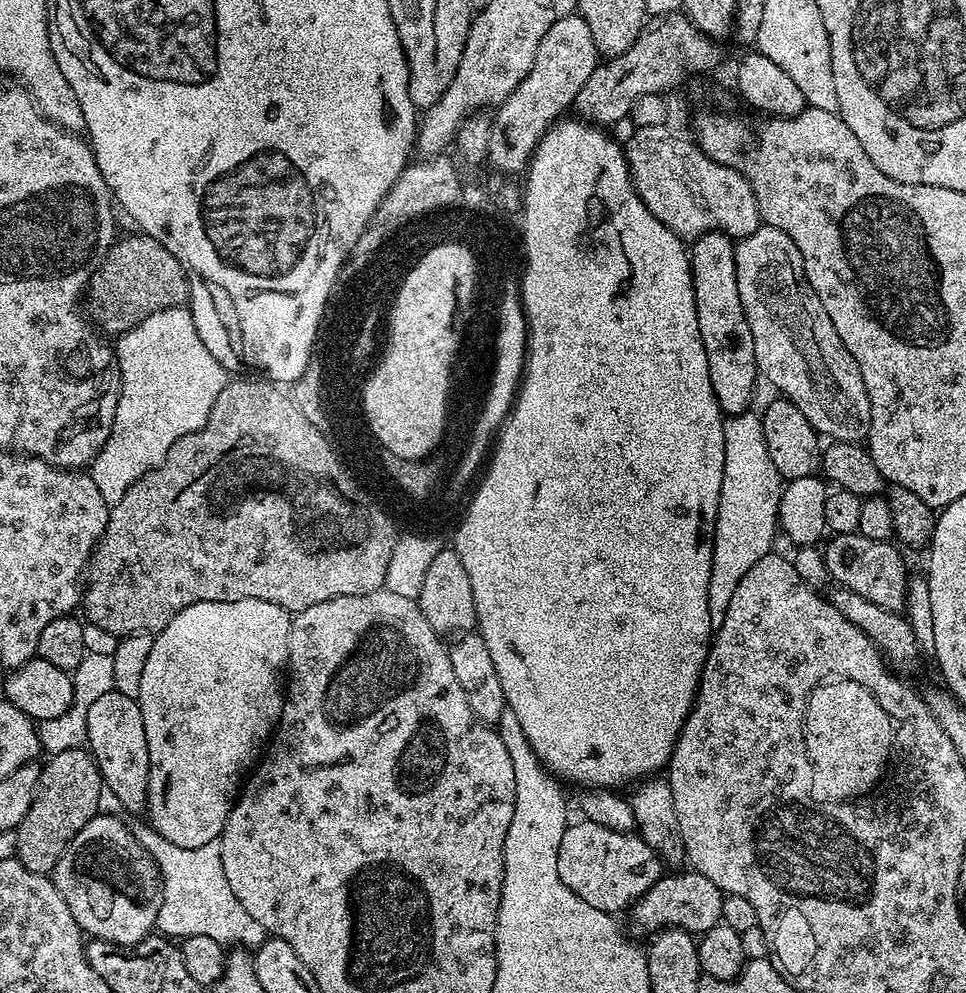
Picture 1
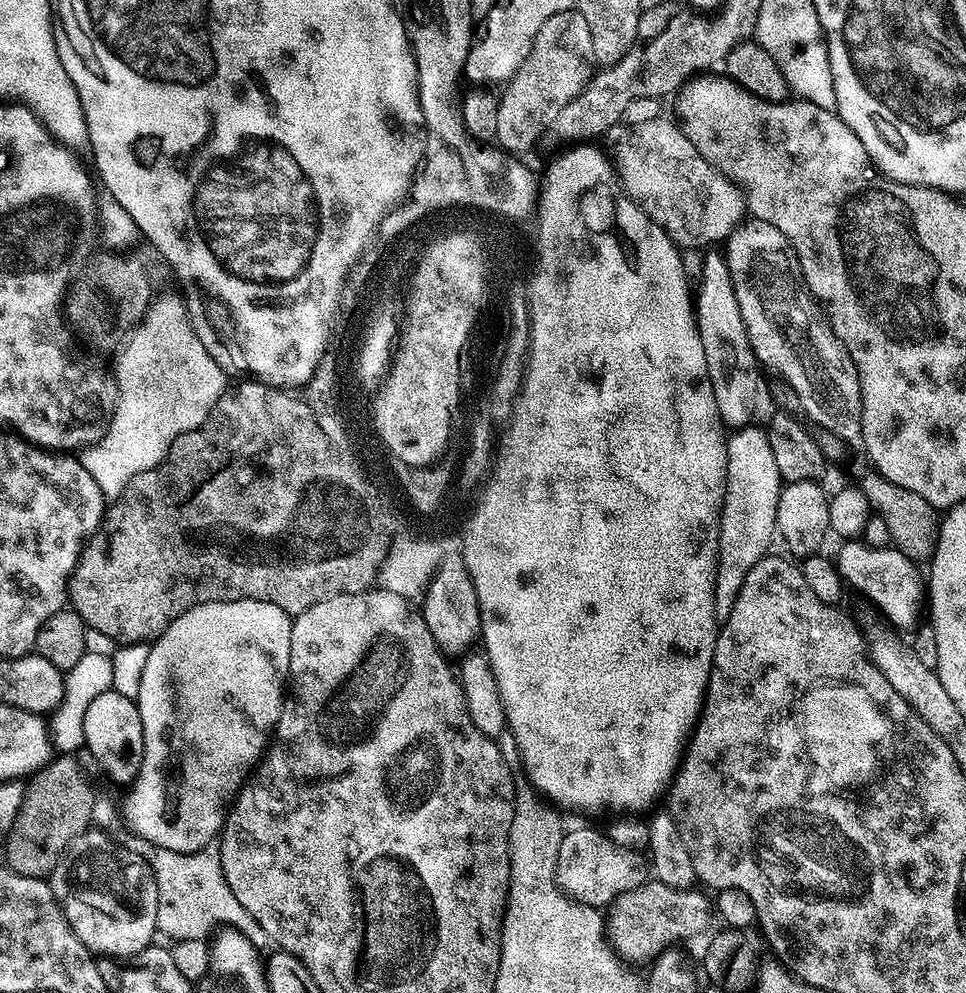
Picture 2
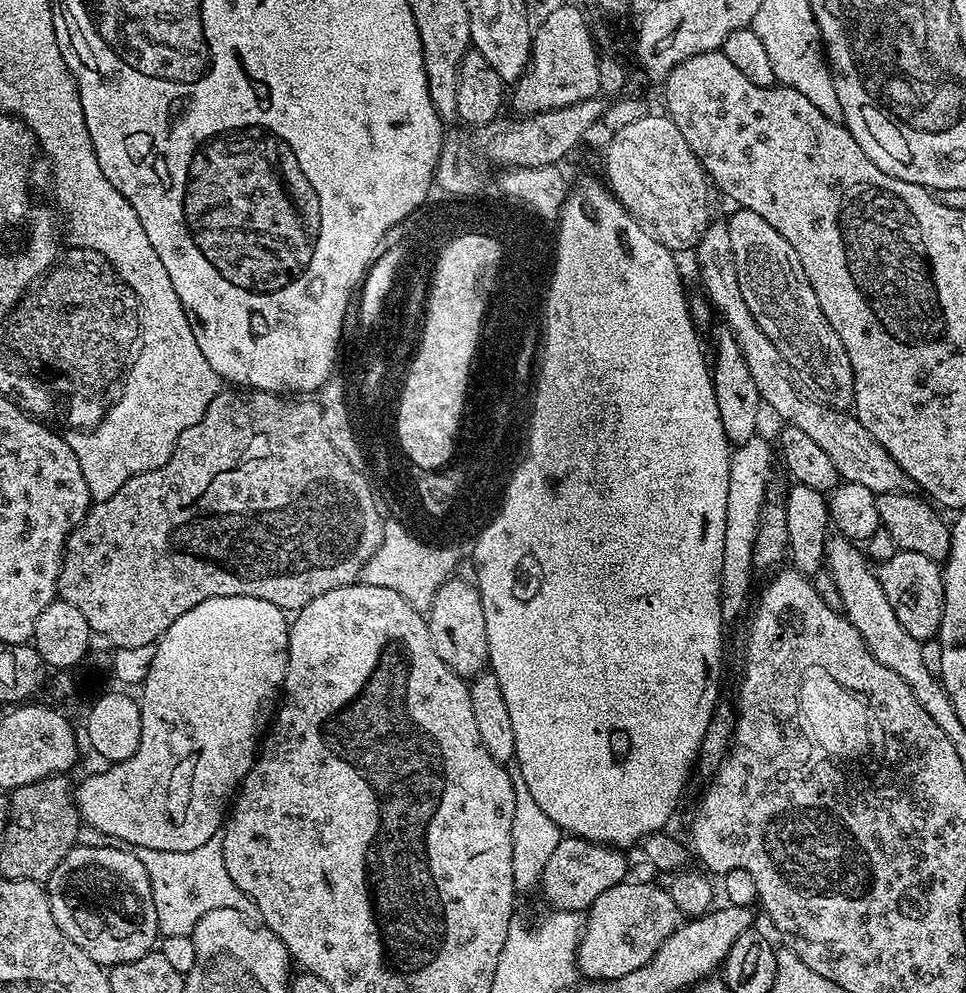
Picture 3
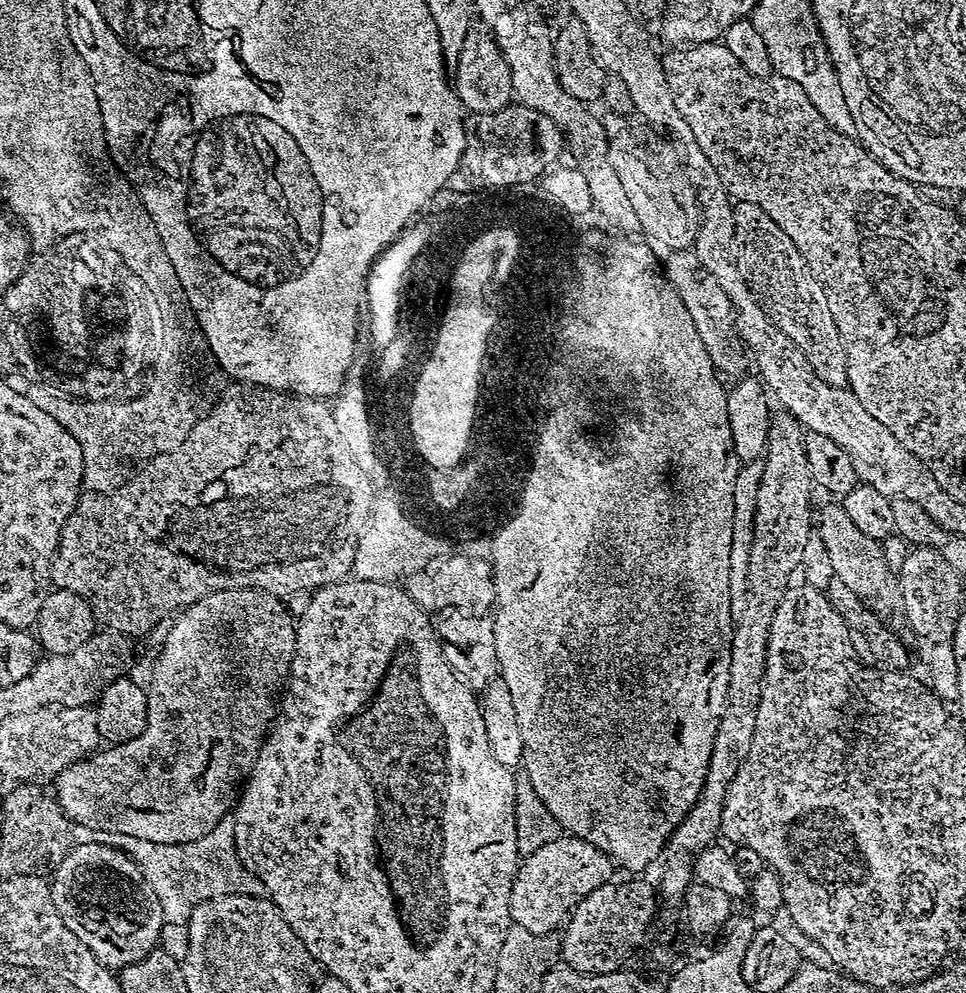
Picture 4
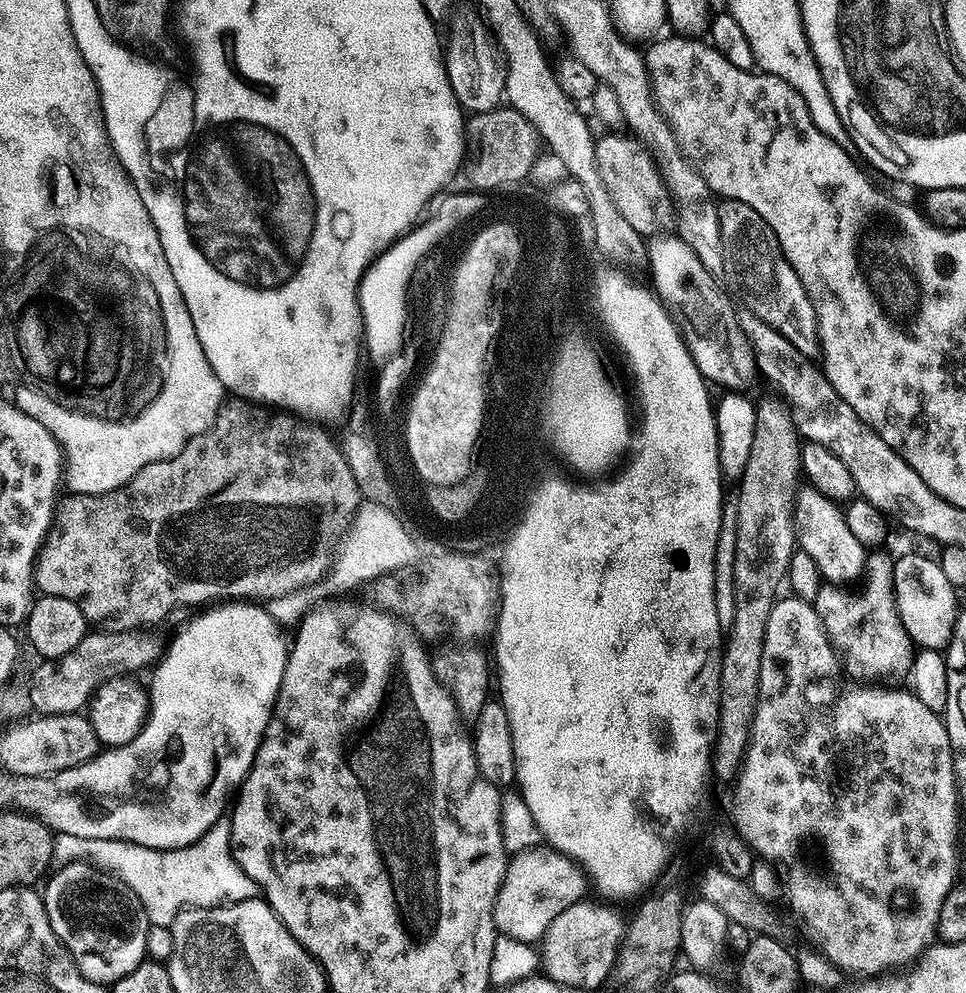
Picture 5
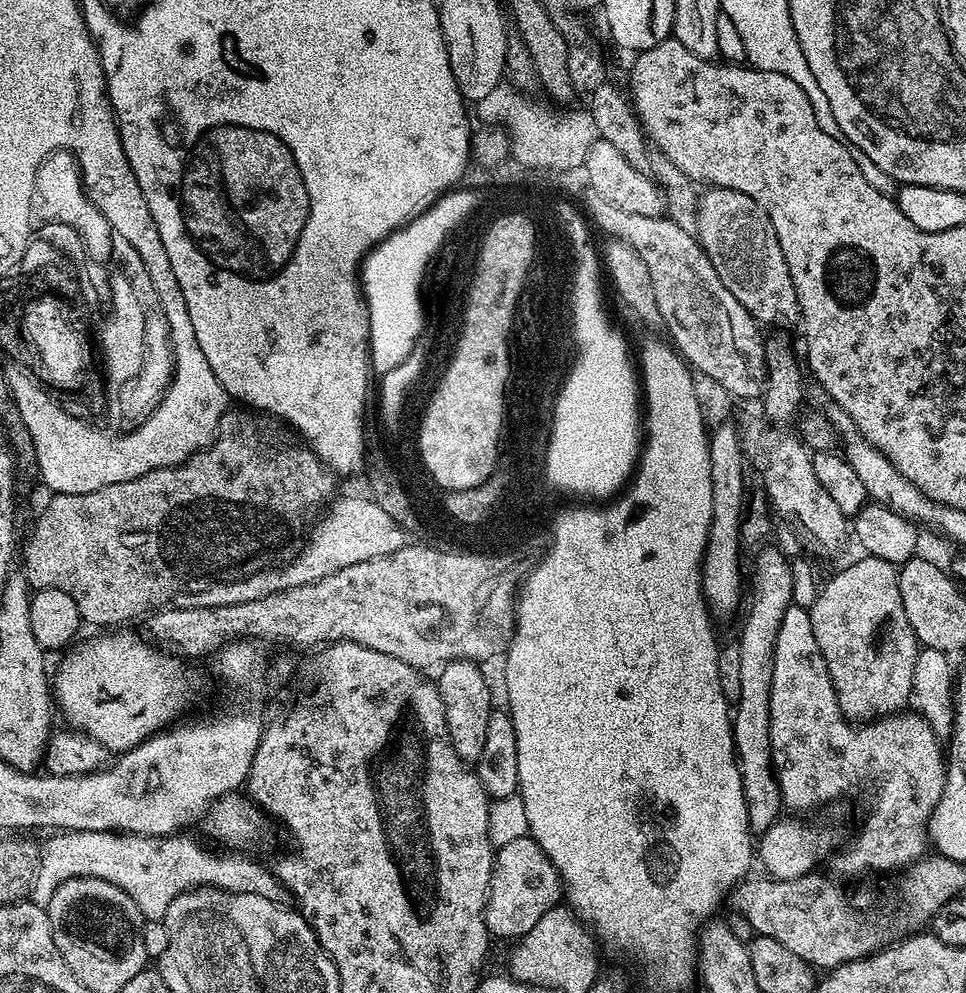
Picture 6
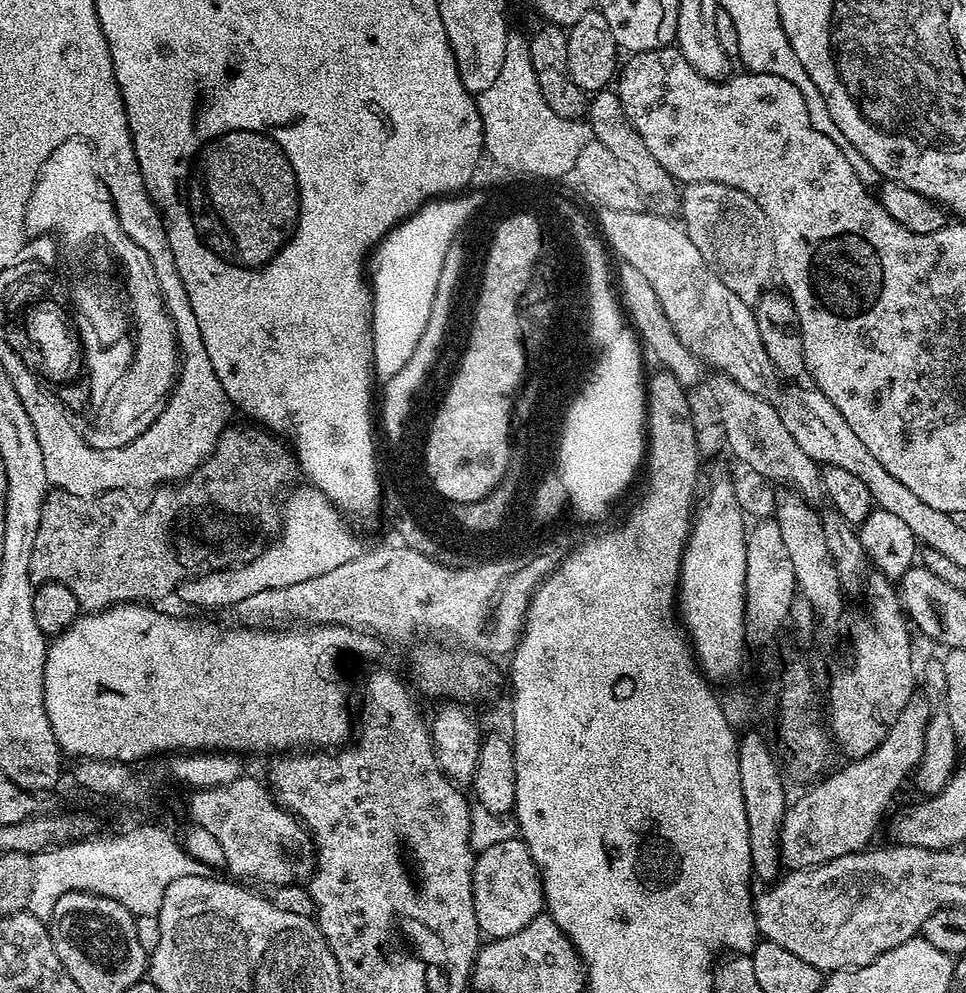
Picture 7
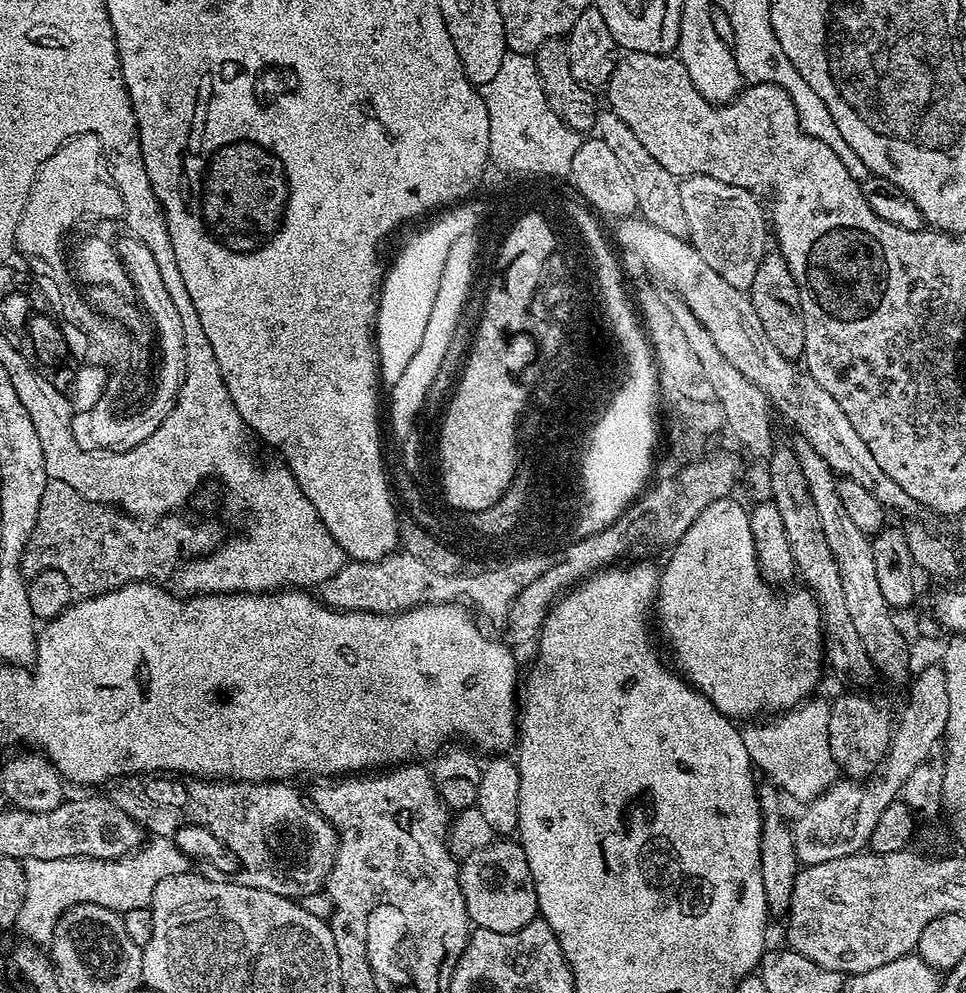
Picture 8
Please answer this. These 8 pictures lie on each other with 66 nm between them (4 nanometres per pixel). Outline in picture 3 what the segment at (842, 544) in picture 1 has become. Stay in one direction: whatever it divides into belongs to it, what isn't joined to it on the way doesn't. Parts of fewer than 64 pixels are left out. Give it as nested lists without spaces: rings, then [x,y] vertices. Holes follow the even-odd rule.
[[[896,551],[875,569],[882,590],[898,614],[898,622],[902,622],[902,630],[910,634],[910,638],[928,641],[939,633],[944,609],[944,574],[941,565],[935,560],[926,558],[926,554],[917,552]]]

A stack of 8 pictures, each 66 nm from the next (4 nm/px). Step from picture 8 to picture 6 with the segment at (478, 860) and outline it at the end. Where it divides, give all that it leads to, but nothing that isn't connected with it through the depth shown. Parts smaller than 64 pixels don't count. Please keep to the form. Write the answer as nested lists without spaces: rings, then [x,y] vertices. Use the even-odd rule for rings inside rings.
[[[531,835],[520,837],[506,846],[496,848],[492,861],[492,877],[488,887],[488,905],[484,907],[484,921],[488,923],[489,933],[496,936],[513,936],[519,938],[534,930],[538,922],[550,911],[557,907],[562,900],[562,881],[556,867],[548,855],[542,851]]]

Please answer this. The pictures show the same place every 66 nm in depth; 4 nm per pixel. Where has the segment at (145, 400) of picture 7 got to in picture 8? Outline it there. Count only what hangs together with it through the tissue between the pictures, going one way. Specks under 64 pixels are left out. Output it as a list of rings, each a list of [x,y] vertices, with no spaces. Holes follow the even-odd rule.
[[[135,238],[116,240],[115,247],[126,261],[129,277],[139,281],[140,272],[144,272],[143,282],[137,283],[136,290],[144,309],[152,320],[154,335],[160,339],[160,385],[151,389],[144,408],[135,410],[114,410],[107,405],[96,408],[85,408],[72,416],[72,433],[82,446],[91,452],[128,452],[134,446],[146,442],[158,426],[170,414],[176,404],[176,394],[180,390],[180,382],[184,375],[184,343],[182,342],[182,322],[178,322],[178,310],[174,310],[174,302],[166,294],[166,286],[162,286],[162,274],[158,274],[158,266],[154,263],[154,254],[142,246],[142,242]]]

